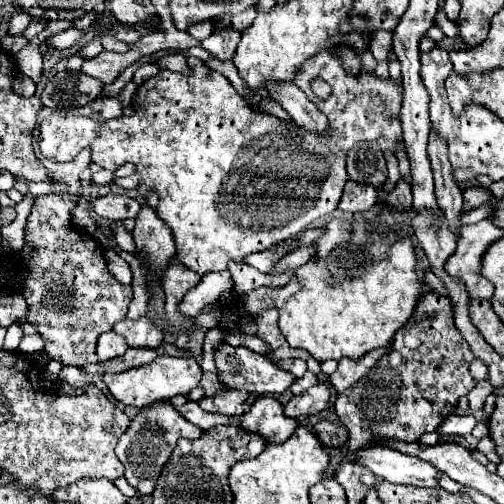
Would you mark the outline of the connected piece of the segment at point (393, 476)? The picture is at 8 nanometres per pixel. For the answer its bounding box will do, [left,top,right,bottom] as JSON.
[355,446,441,488]

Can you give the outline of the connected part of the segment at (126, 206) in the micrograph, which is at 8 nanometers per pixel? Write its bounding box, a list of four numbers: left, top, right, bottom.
[93,192,141,220]

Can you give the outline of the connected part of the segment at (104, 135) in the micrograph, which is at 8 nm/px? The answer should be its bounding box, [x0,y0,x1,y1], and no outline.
[39,52,403,278]

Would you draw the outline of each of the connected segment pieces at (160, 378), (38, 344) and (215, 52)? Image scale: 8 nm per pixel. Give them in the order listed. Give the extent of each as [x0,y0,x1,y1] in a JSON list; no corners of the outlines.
[[103,354,201,408],[19,334,43,354],[201,28,241,62]]

